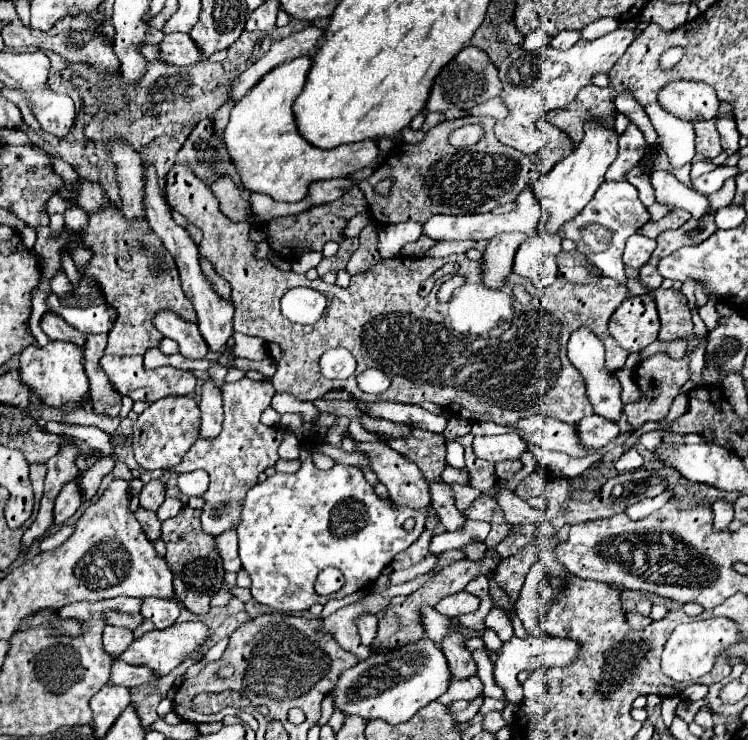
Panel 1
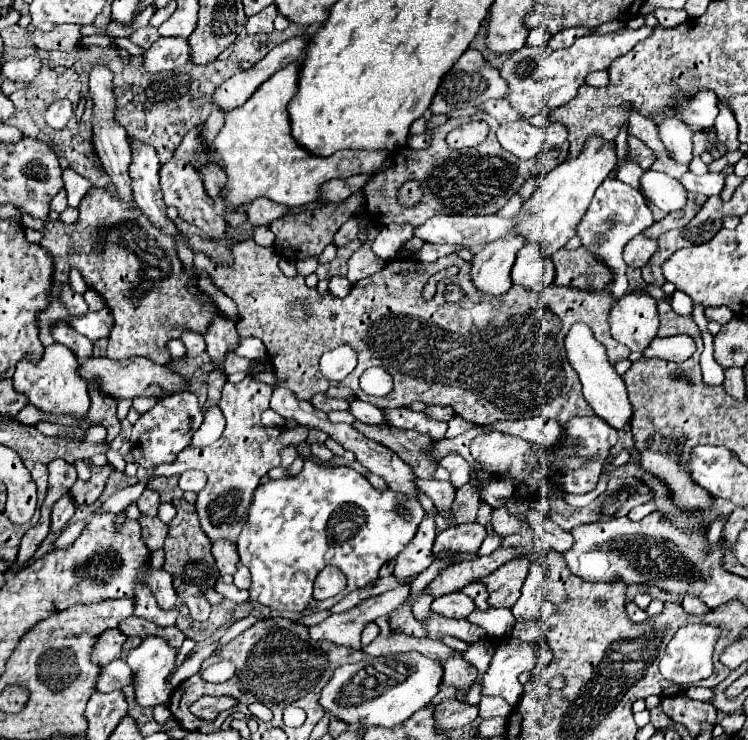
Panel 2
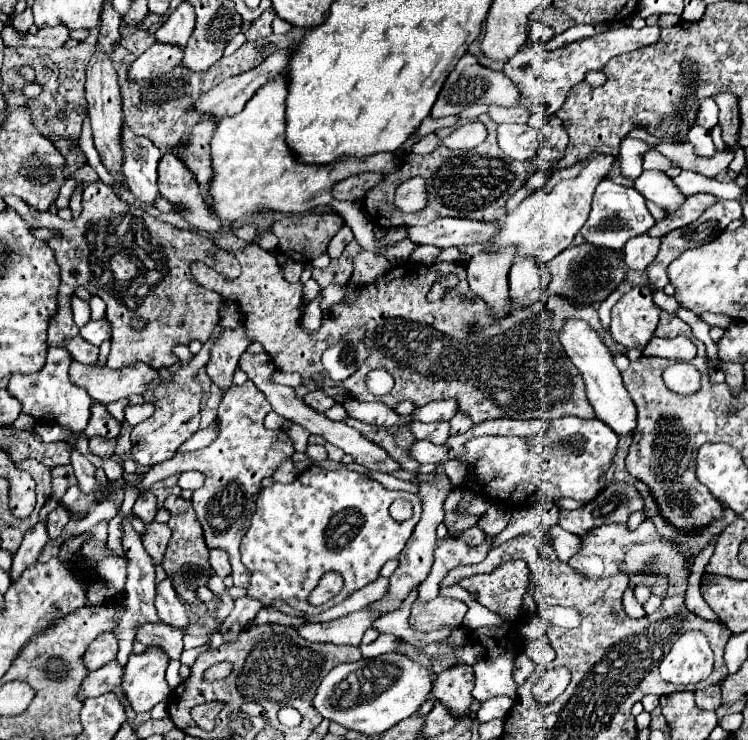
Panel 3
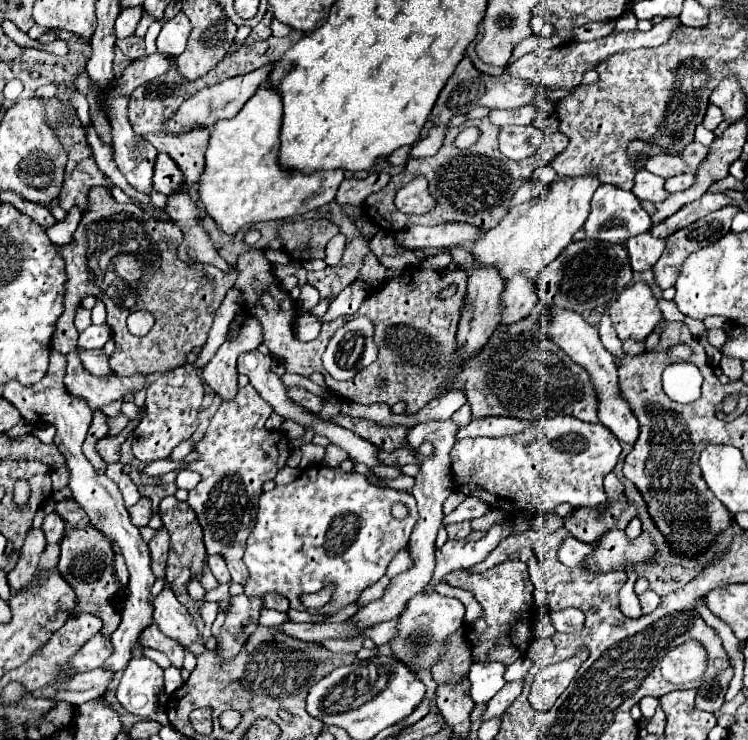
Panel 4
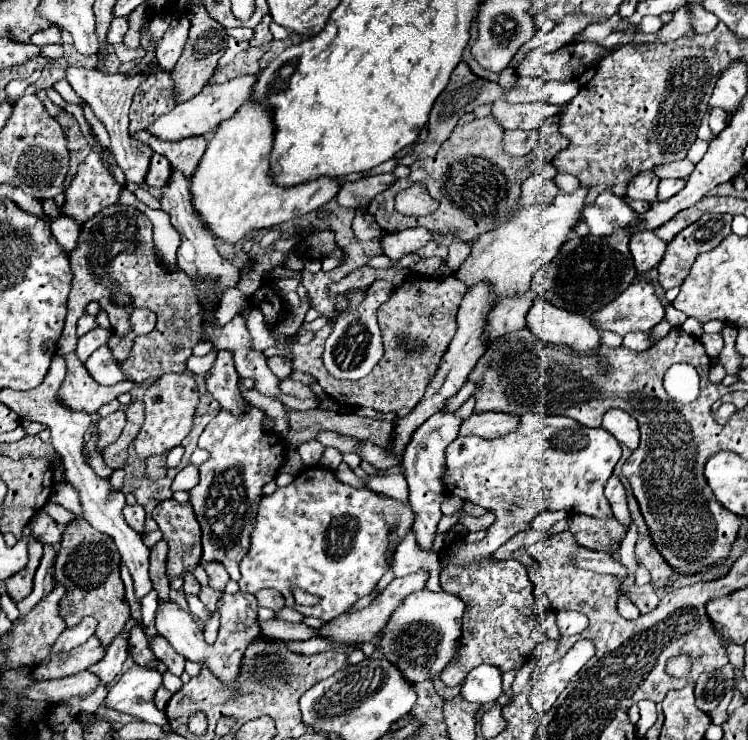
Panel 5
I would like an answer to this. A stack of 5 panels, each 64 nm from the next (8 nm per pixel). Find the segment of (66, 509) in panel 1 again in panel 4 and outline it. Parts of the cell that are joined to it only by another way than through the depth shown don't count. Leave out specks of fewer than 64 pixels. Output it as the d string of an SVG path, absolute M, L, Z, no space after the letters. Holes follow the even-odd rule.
M54 512L46 514L46 518L42 522L42 532L44 532L48 544L60 542L62 536L64 536L64 520L58 514L54 514Z

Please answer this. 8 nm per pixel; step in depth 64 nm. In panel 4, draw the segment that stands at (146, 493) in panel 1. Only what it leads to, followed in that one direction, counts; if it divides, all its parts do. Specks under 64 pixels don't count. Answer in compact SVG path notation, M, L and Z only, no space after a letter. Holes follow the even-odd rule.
M140 498L138 504L134 504L132 508L128 508L128 512L130 512L130 520L132 520L132 524L136 524L138 528L146 526L148 520L150 520L150 516L152 516L150 500L148 500L148 498Z

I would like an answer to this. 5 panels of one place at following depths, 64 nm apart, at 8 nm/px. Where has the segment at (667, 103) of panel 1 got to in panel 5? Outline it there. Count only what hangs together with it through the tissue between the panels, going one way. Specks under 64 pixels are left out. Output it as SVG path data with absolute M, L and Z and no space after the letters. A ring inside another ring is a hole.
M714 108L712 114L710 114L710 130L714 136L718 136L728 124L728 114L722 110L722 108Z

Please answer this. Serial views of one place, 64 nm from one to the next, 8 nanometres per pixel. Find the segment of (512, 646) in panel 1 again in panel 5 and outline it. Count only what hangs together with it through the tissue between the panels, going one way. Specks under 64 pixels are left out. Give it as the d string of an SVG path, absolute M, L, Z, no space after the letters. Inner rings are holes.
M476 666L462 682L460 696L470 702L494 702L502 692L502 674L496 666Z

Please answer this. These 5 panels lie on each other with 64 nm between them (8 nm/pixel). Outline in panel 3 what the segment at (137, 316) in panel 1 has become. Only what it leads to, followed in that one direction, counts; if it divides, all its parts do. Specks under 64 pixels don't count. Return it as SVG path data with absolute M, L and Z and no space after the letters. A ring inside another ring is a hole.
M94 182L84 190L84 210L72 222L64 222L50 212L36 212L16 196L4 196L4 202L12 206L26 222L30 220L38 228L62 232L60 238L48 240L62 274L58 292L60 308L56 318L50 320L48 346L64 346L66 340L79 335L70 300L78 286L86 286L92 294L106 300L108 306L108 322L112 324L111 349L106 362L108 368L126 368L136 362L150 364L156 370L170 368L178 362L172 352L176 344L188 346L192 340L208 340L210 332L220 320L218 308L224 298L192 280L192 262L204 262L208 268L220 272L228 280L240 276L240 264L234 254L216 248L208 234L198 230L180 230L166 224L120 200L116 192L102 182ZM132 316L146 318L148 326L142 332L132 330Z

